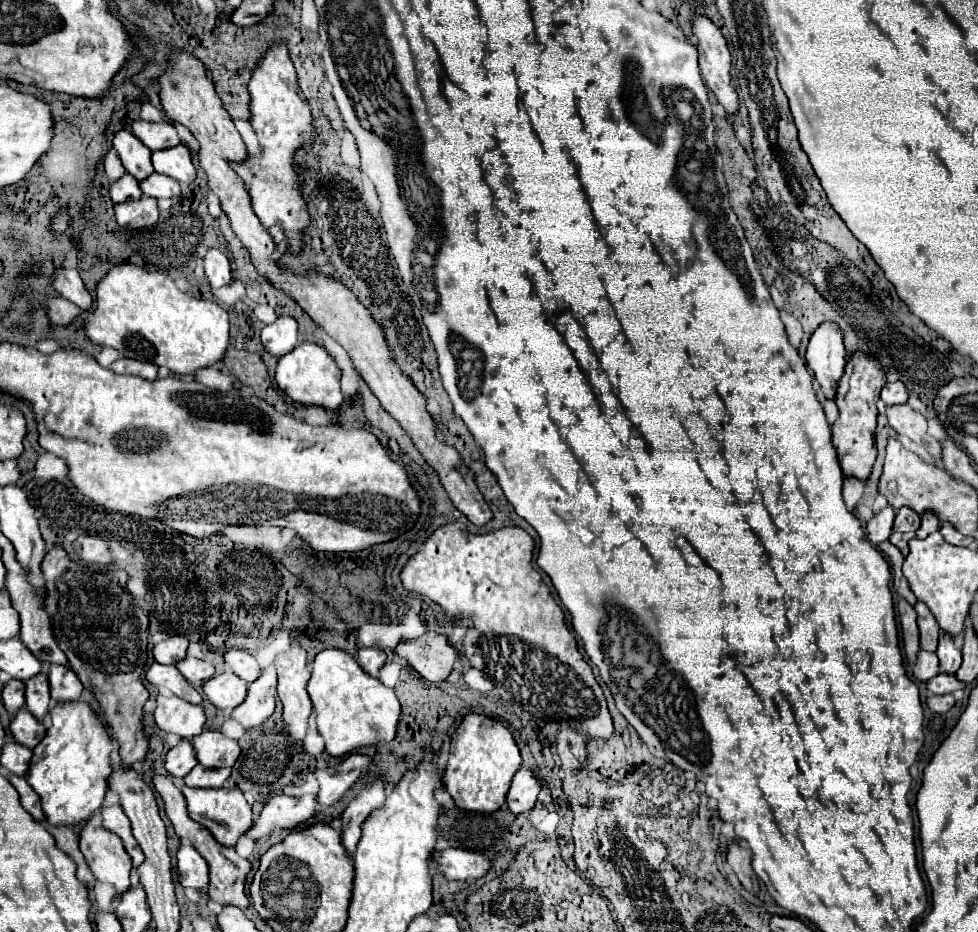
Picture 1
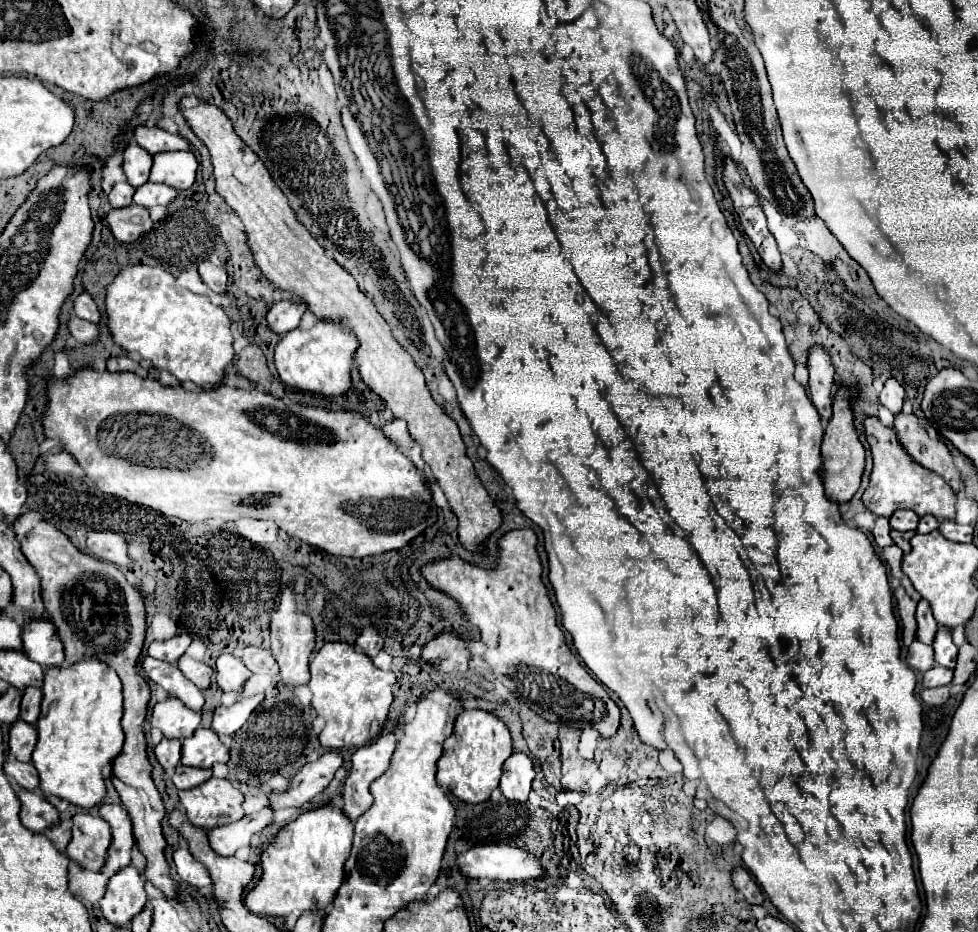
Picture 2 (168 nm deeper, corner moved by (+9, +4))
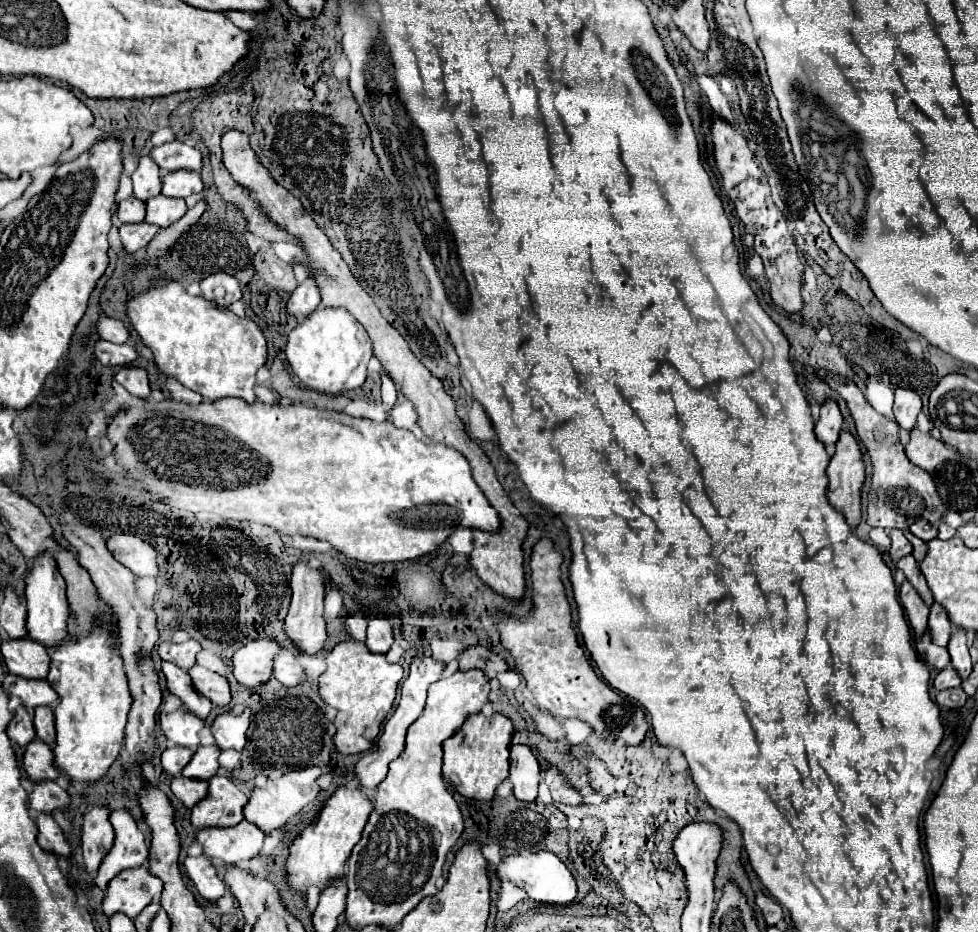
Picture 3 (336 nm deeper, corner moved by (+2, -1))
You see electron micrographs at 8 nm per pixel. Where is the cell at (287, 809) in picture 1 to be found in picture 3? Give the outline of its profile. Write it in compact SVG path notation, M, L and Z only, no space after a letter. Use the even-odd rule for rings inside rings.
M243 820L231 828L201 828L195 834L207 858L219 858L225 864L239 864L257 856L263 848L263 832Z

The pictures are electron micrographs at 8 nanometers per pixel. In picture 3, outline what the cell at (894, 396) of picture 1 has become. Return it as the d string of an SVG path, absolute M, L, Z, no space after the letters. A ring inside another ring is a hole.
M903 388L895 390L893 414L895 414L897 424L903 430L909 432L911 428L915 428L915 420L917 420L917 414L921 412L921 406L923 406L921 398L913 390L903 390Z

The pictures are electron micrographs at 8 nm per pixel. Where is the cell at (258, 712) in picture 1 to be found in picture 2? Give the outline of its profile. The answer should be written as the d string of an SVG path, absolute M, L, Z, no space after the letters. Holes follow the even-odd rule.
M258 693L254 697L244 697L238 699L234 705L230 707L218 707L214 711L214 721L212 721L212 729L224 737L224 735L232 735L234 731L238 731L248 717L252 715L252 711L264 701L264 695Z

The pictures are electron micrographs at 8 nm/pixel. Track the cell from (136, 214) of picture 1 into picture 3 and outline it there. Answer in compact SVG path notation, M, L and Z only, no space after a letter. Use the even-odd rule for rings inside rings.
M141 222L141 224L123 224L119 228L119 236L121 236L121 242L123 242L125 250L129 254L133 254L133 252L145 248L153 240L157 230L159 230L157 226L151 226L147 222Z

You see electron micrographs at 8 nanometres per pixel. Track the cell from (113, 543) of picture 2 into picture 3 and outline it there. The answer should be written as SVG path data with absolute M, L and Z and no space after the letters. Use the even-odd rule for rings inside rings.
M119 534L113 536L107 546L115 554L115 558L135 576L157 576L157 552L145 540L129 534Z

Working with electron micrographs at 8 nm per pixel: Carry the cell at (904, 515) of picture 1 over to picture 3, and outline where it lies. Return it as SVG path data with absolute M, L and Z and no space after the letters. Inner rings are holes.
M917 520L915 524L909 526L909 530L911 530L917 538L921 538L923 542L929 542L929 540L937 538L937 526L929 524L927 520Z

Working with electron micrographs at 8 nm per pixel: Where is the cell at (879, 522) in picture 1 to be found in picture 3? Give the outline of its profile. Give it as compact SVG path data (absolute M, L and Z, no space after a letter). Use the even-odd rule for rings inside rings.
M891 530L889 536L891 536L891 552L889 554L891 554L893 562L897 562L903 556L907 556L907 554L913 552L913 546L909 544L909 540L903 536L901 530Z

